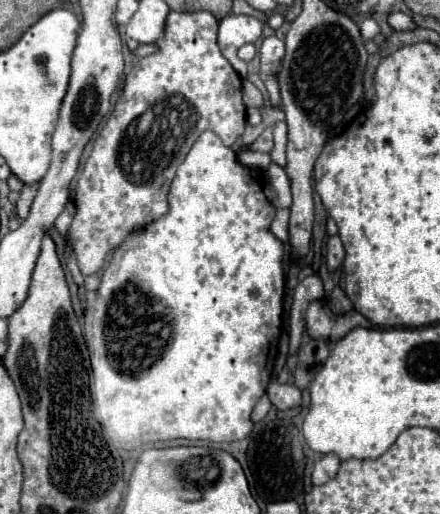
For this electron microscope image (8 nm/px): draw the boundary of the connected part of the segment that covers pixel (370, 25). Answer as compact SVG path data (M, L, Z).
M366 17L366 19L360 23L360 33L362 33L364 39L372 39L374 35L380 33L380 27L378 27L378 23L376 23L372 17Z

